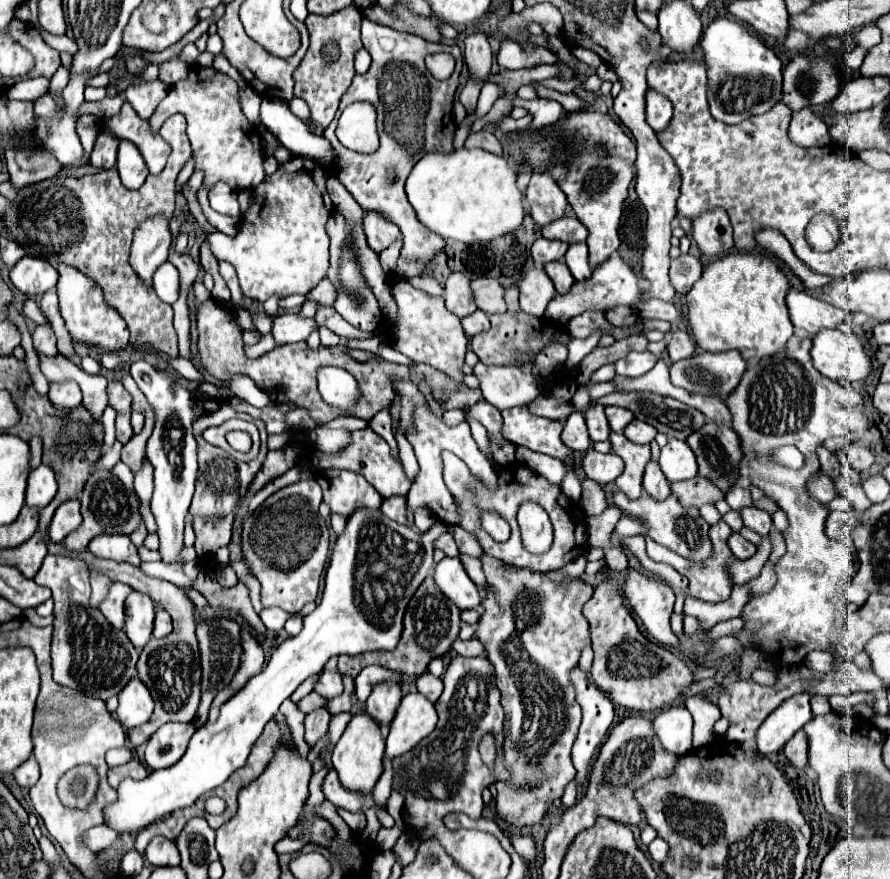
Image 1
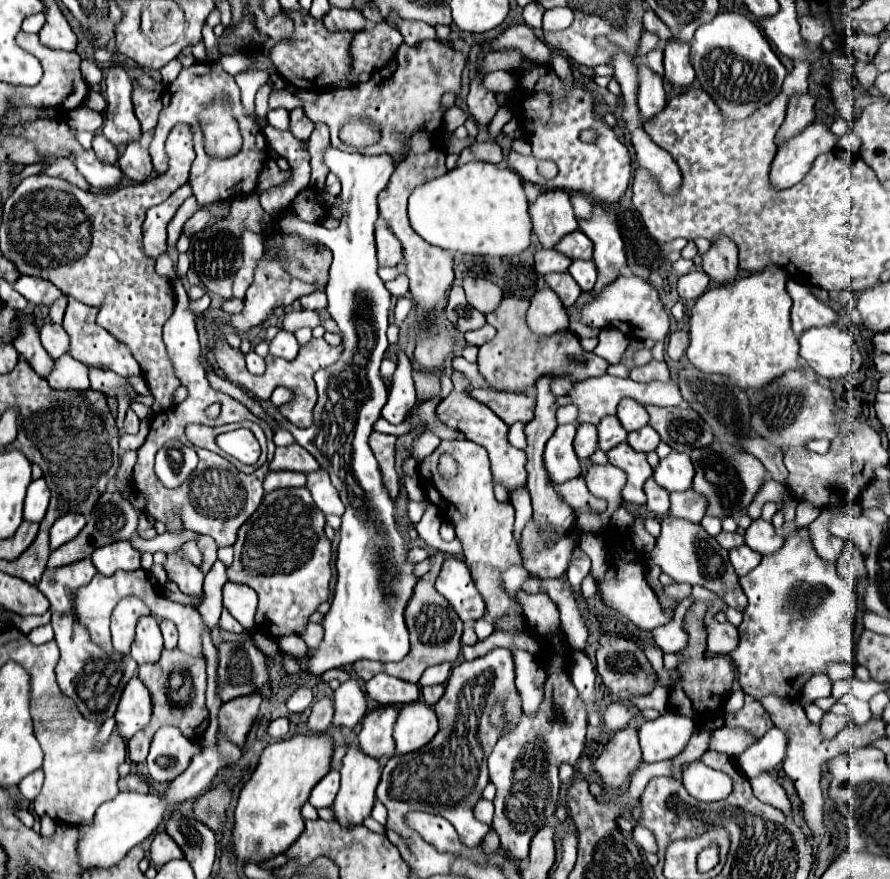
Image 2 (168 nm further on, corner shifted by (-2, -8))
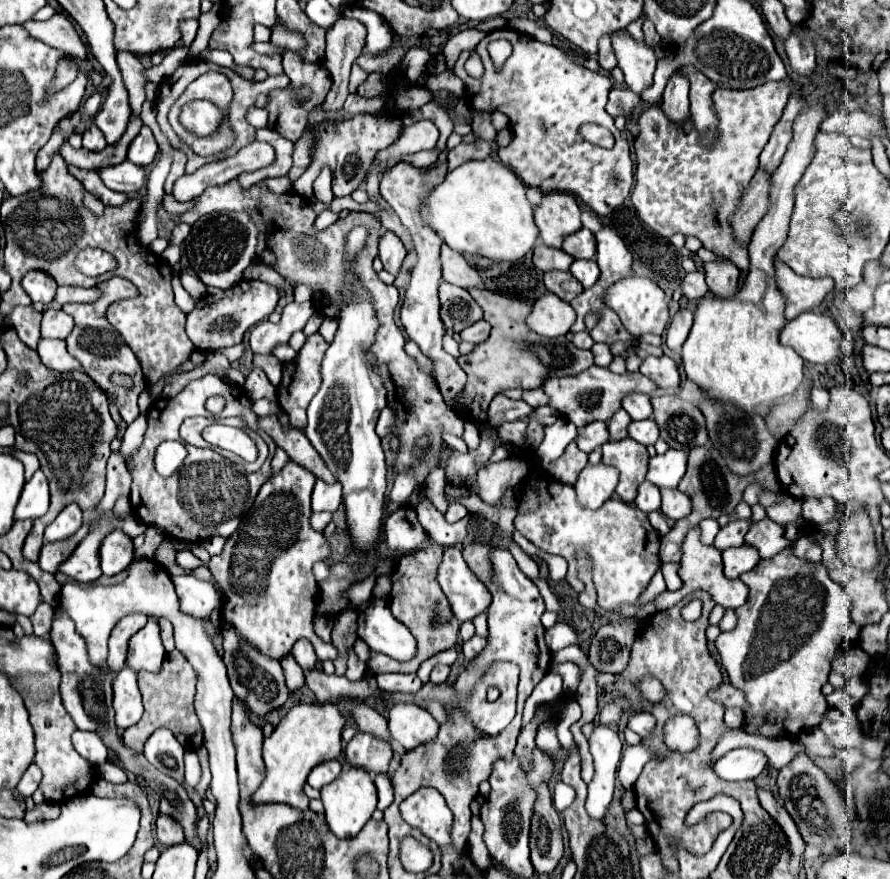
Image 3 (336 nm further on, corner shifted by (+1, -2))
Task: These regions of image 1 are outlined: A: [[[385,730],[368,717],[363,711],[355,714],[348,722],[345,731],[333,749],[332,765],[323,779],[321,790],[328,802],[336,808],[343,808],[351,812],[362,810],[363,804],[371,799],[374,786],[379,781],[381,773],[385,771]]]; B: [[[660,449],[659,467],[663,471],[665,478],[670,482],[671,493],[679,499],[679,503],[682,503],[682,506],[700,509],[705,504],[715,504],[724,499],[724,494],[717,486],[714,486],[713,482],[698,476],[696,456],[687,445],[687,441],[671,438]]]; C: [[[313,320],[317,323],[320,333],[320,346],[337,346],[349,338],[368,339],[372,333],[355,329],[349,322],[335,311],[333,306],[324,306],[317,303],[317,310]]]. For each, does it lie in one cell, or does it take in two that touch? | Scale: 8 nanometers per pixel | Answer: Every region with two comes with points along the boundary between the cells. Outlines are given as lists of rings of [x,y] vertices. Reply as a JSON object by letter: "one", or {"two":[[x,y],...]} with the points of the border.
{"A":{"two":[[331,765],[337,774],[338,781],[347,790],[370,796]]},"B":{"two":[[697,476],[683,479],[670,483]]},"C":{"two":[[318,327],[328,327],[343,340]]}}

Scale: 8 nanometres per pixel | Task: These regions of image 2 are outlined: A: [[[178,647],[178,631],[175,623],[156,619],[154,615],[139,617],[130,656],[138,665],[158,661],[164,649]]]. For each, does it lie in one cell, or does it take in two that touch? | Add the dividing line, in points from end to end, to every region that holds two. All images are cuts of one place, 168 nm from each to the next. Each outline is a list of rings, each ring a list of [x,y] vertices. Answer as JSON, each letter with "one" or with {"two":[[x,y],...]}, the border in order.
{"A":{"two":[[159,620],[158,626],[164,648]]}}

